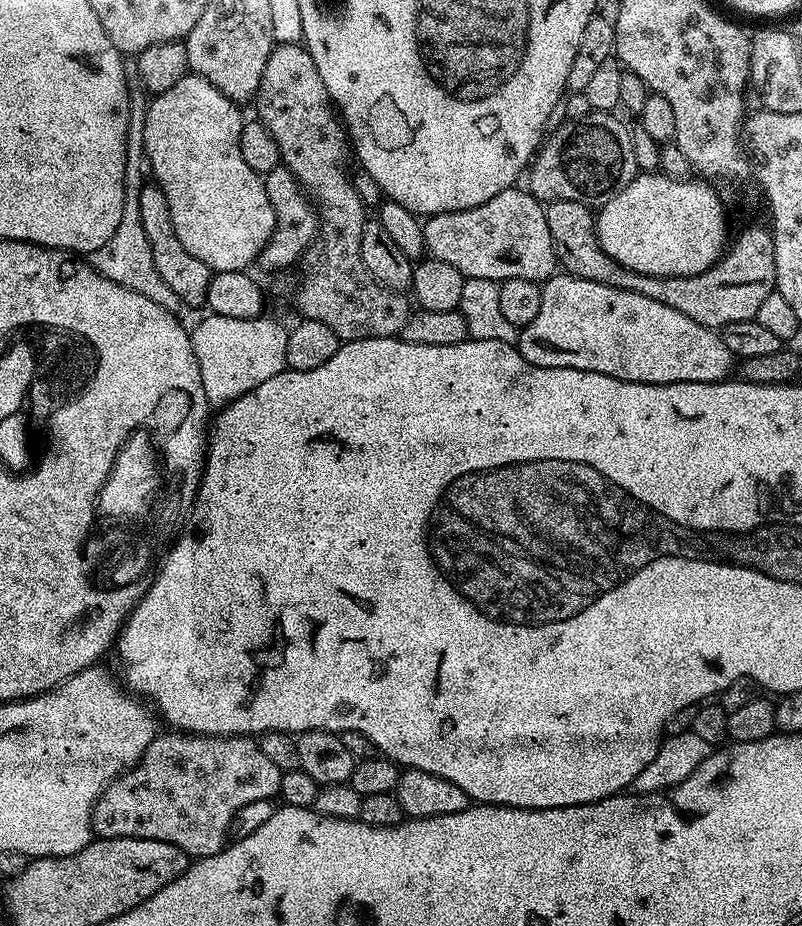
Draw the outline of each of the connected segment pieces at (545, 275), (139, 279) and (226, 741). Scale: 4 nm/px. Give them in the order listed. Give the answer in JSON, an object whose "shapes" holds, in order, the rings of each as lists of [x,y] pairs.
{"shapes":[[[[518,186],[496,194],[490,202],[470,210],[443,212],[429,217],[424,223],[424,244],[427,253],[436,260],[447,262],[462,273],[465,279],[480,279],[500,283],[510,278],[525,278],[542,284],[555,275],[559,260],[554,250],[553,239],[546,223],[543,203],[527,189]]],[[[135,65],[125,67],[128,84],[128,137],[126,138],[126,174],[124,175],[124,205],[122,206],[122,222],[118,222],[118,230],[114,230],[108,241],[98,250],[90,253],[92,269],[102,278],[110,282],[118,282],[118,286],[126,286],[126,290],[134,290],[134,294],[143,294],[150,302],[158,302],[167,312],[179,313],[182,305],[178,294],[162,282],[158,270],[154,267],[154,258],[150,254],[150,242],[146,242],[146,232],[142,230],[142,210],[138,202],[138,194],[146,183],[146,161],[144,158],[146,114],[150,103],[149,93],[141,86],[140,76]]],[[[157,735],[144,752],[142,766],[133,767],[119,776],[100,795],[92,811],[93,833],[106,840],[138,838],[166,842],[178,846],[189,858],[212,856],[226,846],[232,819],[243,808],[280,792],[281,770],[262,754],[259,743],[251,736],[168,735],[172,736]]]]}

